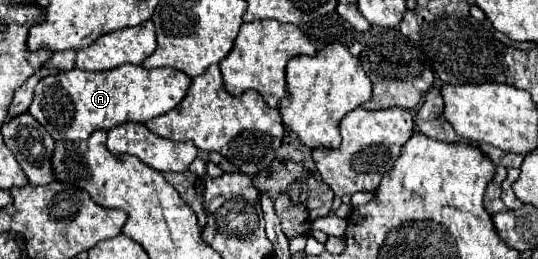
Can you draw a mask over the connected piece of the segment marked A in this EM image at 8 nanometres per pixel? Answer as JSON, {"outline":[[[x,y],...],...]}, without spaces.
{"outline":[[[125,64],[107,72],[83,72],[79,68],[45,76],[35,86],[29,114],[47,126],[55,142],[87,140],[95,130],[111,130],[125,122],[145,124],[155,116],[173,110],[191,84],[191,78],[173,68],[145,70],[143,66]]]}

